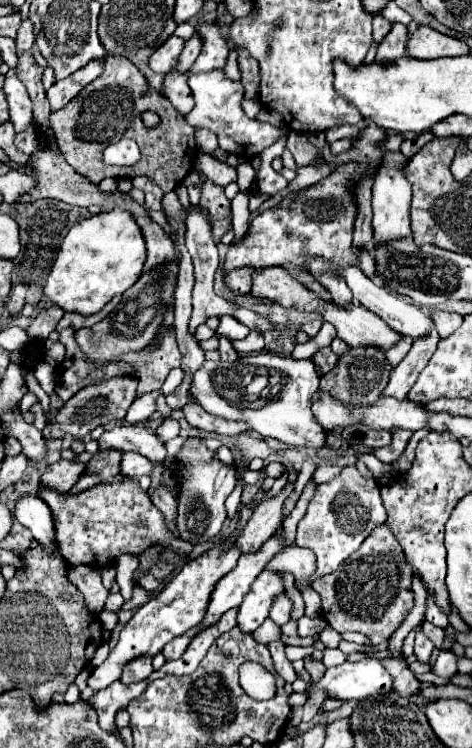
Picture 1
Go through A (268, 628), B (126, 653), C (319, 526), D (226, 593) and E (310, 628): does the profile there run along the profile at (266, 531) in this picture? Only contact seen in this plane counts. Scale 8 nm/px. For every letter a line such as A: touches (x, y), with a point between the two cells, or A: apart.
A: apart
B: touches (237, 548)
C: apart
D: touches (260, 547)
E: apart

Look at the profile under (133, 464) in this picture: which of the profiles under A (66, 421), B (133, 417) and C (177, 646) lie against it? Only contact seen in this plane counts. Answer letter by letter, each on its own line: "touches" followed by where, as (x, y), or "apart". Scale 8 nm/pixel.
A: apart
B: apart
C: apart

